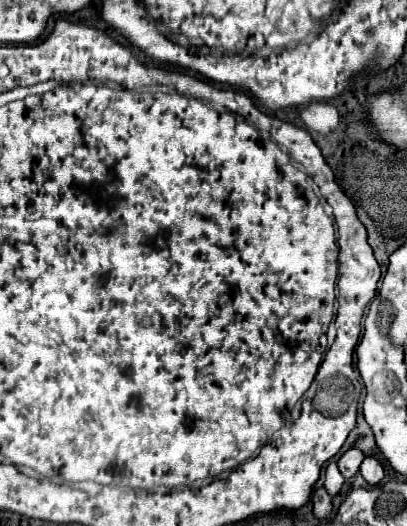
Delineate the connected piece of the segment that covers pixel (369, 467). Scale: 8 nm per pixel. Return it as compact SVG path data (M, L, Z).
M367 456L367 458L363 460L363 464L361 464L361 470L359 470L359 472L361 472L361 474L363 474L363 478L367 480L367 484L371 484L371 486L379 484L379 482L383 480L383 476L385 476L383 466L381 466L375 458L371 458L371 456Z

